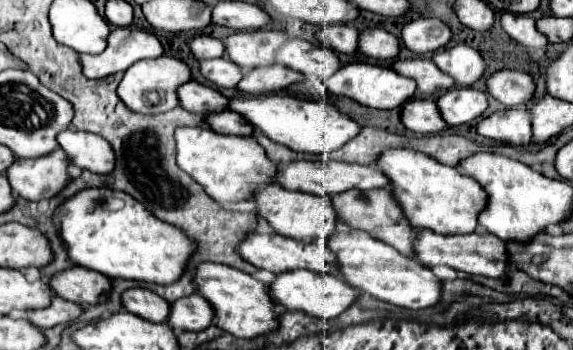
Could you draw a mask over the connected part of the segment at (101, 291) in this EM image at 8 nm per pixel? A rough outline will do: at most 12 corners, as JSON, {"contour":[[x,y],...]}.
{"contour":[[82,266],[56,272],[56,296],[82,306],[110,290],[106,276]]}

